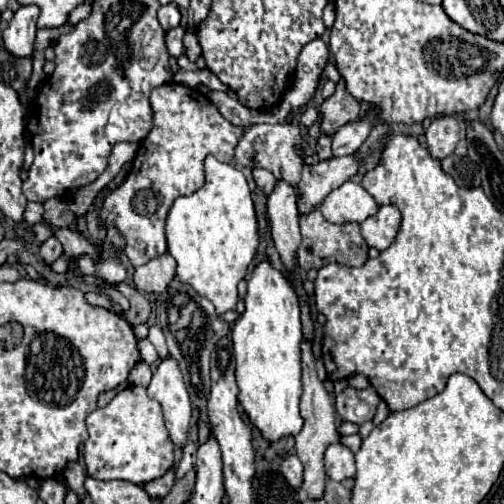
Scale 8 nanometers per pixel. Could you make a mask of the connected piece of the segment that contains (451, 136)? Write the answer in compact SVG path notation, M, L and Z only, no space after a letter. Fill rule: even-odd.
M455 117L433 119L425 131L429 155L437 161L449 157L459 143L459 123Z

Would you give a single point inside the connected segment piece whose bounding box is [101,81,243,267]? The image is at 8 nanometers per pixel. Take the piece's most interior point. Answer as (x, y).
(169, 163)

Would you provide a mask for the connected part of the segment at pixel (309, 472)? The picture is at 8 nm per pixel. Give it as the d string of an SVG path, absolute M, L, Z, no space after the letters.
M303 341L301 349L303 349L303 355L301 355L301 361L303 361L301 417L303 417L305 423L303 423L303 429L295 435L295 453L305 467L301 489L307 493L307 497L323 497L325 483L327 483L327 473L323 469L323 455L325 455L325 449L331 443L339 441L339 433L337 433L337 427L335 427L335 407L331 405L329 395L323 389L323 383L317 379L317 373L315 373L315 361L313 361L313 355L311 355L311 345Z

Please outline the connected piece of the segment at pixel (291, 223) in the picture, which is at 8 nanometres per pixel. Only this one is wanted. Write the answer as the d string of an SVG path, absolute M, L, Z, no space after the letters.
M277 181L273 193L267 199L267 213L269 213L273 243L281 255L287 273L291 273L295 265L293 255L301 241L299 223L297 223L299 209L297 209L297 197L293 187L289 187L285 181Z

